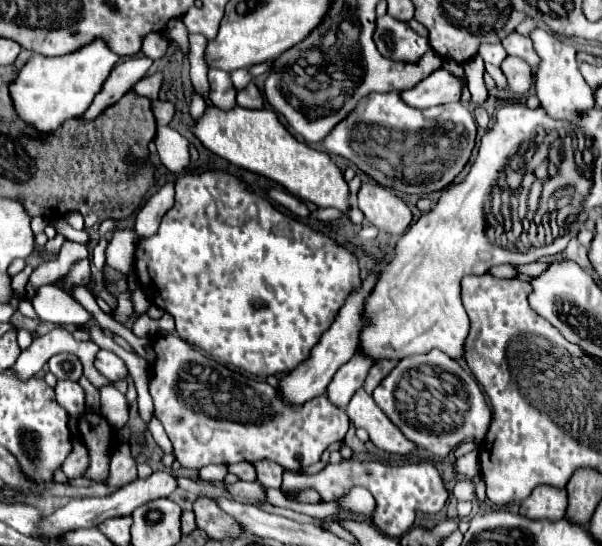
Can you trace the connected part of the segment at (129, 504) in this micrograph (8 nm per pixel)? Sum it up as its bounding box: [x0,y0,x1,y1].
[51,471,177,529]

